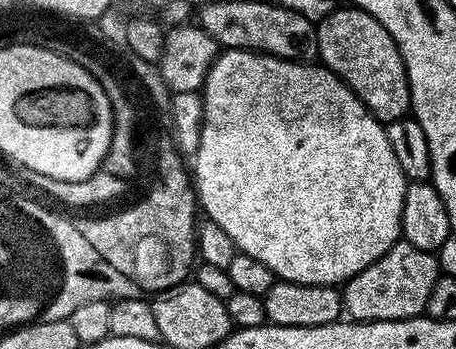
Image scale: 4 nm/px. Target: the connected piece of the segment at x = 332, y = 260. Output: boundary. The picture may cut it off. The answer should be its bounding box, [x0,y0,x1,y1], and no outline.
[193,50,409,287]

